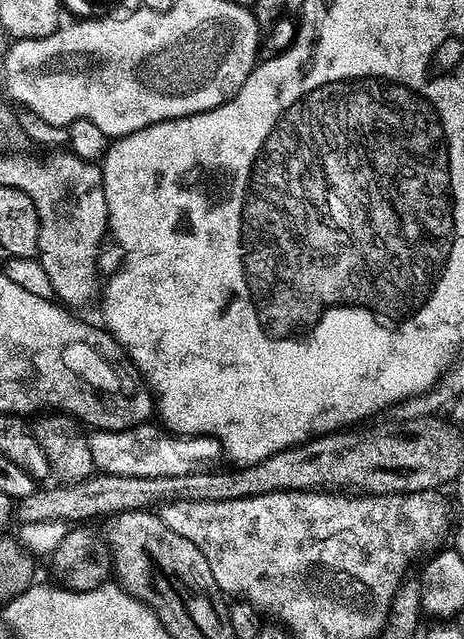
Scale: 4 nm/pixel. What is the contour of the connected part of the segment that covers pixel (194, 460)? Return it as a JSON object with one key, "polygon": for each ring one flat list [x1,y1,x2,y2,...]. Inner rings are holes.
{"polygon":[[140,421,125,431,93,430,88,435,88,444,96,471,118,477,182,477,221,458,220,443,208,435,181,437,169,433,163,426,155,426]]}

